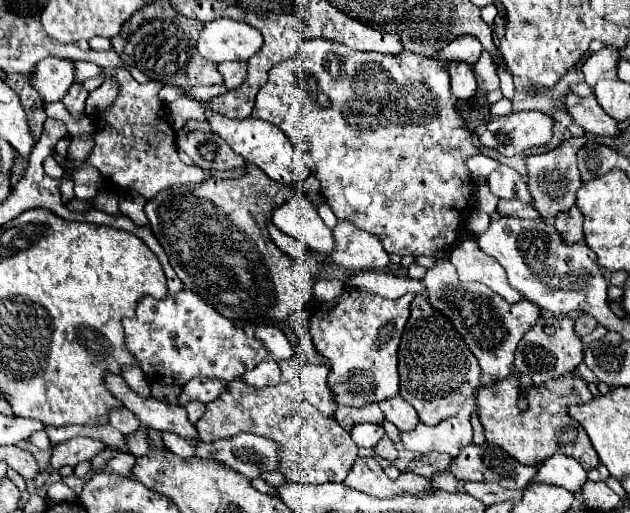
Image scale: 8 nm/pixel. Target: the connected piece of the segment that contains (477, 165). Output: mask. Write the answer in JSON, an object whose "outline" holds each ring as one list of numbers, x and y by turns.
{"outline":[[477,154,477,156,471,156,467,160,467,166,469,166,469,172,471,172,471,178,477,180,477,184,485,182,485,178,499,166,497,160,489,158,489,156,483,156,483,154]]}

